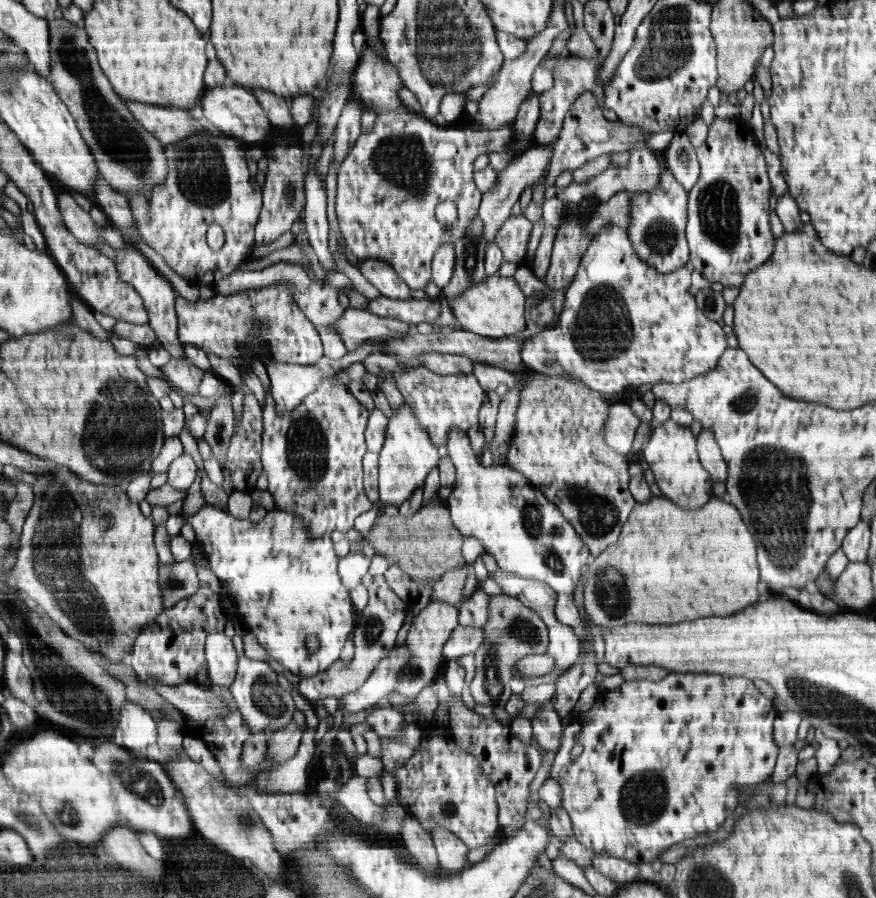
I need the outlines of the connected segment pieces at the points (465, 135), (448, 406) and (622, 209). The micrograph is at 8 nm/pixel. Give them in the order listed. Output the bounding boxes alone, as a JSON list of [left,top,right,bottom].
[[335,106,515,289],[393,365,487,448],[586,190,631,236]]

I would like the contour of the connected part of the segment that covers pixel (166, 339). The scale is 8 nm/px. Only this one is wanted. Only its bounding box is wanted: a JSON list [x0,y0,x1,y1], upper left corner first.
[114,245,186,358]

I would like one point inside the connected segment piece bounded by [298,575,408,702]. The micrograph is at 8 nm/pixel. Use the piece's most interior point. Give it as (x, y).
(381, 620)

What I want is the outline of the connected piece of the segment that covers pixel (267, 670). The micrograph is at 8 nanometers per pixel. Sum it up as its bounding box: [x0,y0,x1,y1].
[229,655,298,734]

